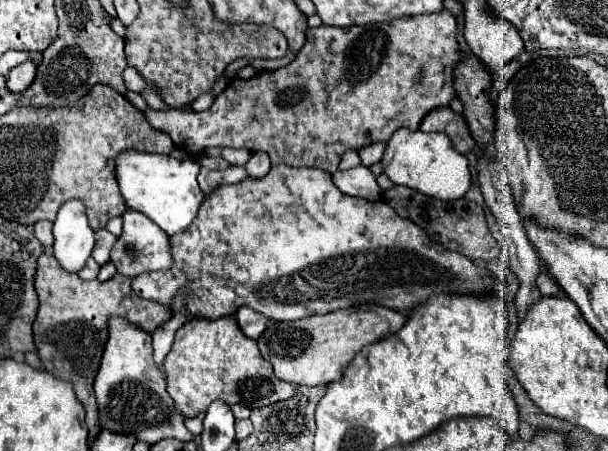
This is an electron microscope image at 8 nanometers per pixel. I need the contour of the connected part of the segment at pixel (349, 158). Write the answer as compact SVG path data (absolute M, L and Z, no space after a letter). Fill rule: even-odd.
M348 150L342 155L338 168L341 170L345 170L356 167L360 164L361 160L358 155L358 152L355 150Z

